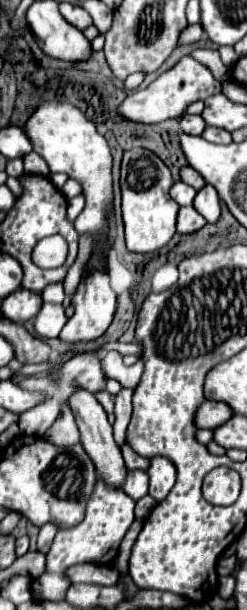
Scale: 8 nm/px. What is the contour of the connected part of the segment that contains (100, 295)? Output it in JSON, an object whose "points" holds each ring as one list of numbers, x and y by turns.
{"points":[[86,262,82,276,80,276,80,284,78,284,76,292,70,296,70,304,74,308,74,316,68,318,66,326,60,332,60,338,66,342,76,342,76,340,94,340,94,338,102,336,106,332,106,328,110,326,114,312,116,312,116,292,110,286,108,270,90,266]]}

